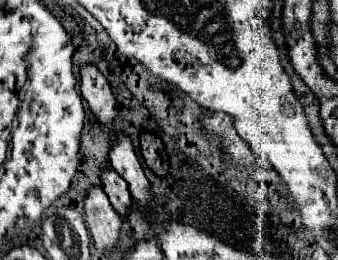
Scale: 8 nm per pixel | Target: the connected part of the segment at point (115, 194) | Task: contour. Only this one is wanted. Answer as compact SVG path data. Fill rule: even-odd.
M111 167L103 169L101 181L103 181L103 189L105 189L111 205L119 213L119 217L127 219L129 217L129 209L131 209L131 201L133 201L131 195L129 195L129 189L127 189L127 183Z

